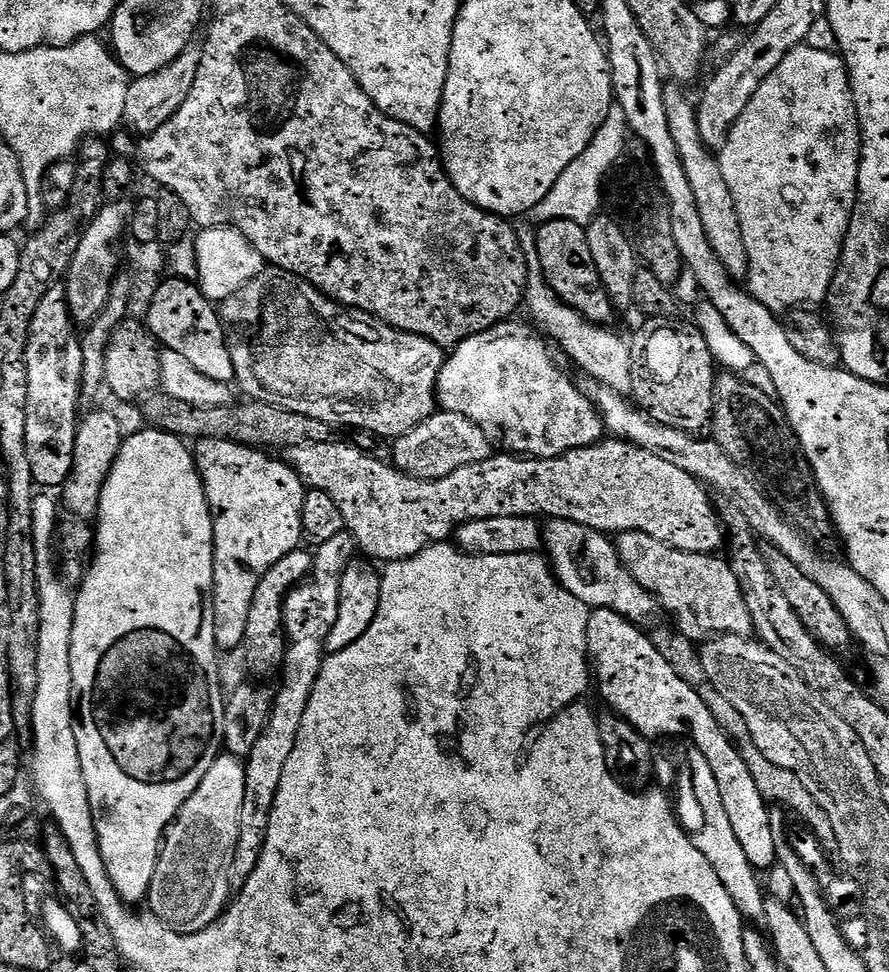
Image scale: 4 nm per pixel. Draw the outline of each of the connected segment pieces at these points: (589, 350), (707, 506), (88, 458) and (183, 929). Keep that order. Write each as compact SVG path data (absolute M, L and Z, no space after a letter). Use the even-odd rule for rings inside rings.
M521 227L518 235L520 247L524 250L528 267L532 269L528 274L528 290L526 293L526 312L528 308L529 314L533 316L531 319L549 337L556 336L557 342L564 347L565 352L572 358L573 362L586 375L593 376L597 380L595 382L597 385L621 394L631 393L634 388L634 356L632 360L631 346L618 333L611 332L613 330L611 327L592 324L585 316L579 316L575 310L559 300L550 290L548 283L545 282L544 275L536 270L540 267L540 259L536 253L535 231L531 227L529 229Z
M605 438L599 444L570 450L565 456L541 460L532 456L493 454L482 462L474 462L474 466L462 466L462 470L454 470L454 474L446 474L446 478L437 480L418 480L398 471L391 463L366 455L350 442L336 443L331 439L321 444L294 446L287 449L286 463L309 489L317 488L322 494L334 498L338 510L342 510L347 535L353 536L357 549L372 562L405 560L423 548L447 541L463 524L478 518L511 516L573 520L605 534L641 532L687 552L716 554L726 544L724 526L718 508L708 497L709 489L686 474L686 470L678 470L678 466L658 458L658 454L650 454L626 440Z
M96 408L93 412L85 411L76 432L74 466L70 478L62 489L62 504L68 507L67 515L77 520L95 521L100 515L102 490L106 480L110 478L112 464L118 458L118 450L124 445L126 431L120 420L112 412L104 408Z
M221 754L164 834L146 904L167 928L178 934L193 936L206 930L224 915L233 899L232 867L238 848L246 776L241 757Z

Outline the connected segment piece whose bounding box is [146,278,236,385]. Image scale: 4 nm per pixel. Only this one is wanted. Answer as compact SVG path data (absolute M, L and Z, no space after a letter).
M183 278L165 279L159 290L150 296L150 302L152 305L148 308L146 327L165 349L184 355L194 369L207 378L229 385L235 381L234 362L230 362L230 350L224 337L224 326L220 323L220 313L193 281Z

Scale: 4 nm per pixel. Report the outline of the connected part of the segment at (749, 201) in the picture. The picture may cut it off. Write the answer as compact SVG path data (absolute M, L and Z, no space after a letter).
M816 49L808 52L808 56L786 54L786 58L778 62L778 70L774 70L774 74L770 74L770 78L766 78L766 82L758 86L758 94L750 98L750 106L746 106L742 118L734 122L726 146L719 149L718 159L722 166L722 178L726 178L726 186L730 186L730 194L734 198L734 210L738 210L738 222L742 222L742 238L746 242L748 255L747 291L751 292L758 302L762 302L762 306L777 314L788 314L801 306L823 305L828 299L832 279L836 277L836 267L840 265L844 239L856 209L860 169L860 123L854 106L852 87L848 81L848 67L844 65L843 56Z

